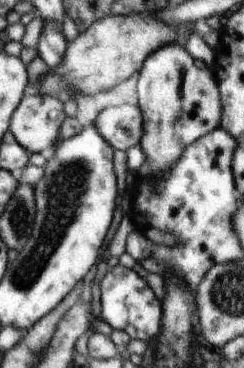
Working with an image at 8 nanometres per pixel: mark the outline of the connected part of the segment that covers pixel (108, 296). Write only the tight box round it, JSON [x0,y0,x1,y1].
[101,265,163,343]

